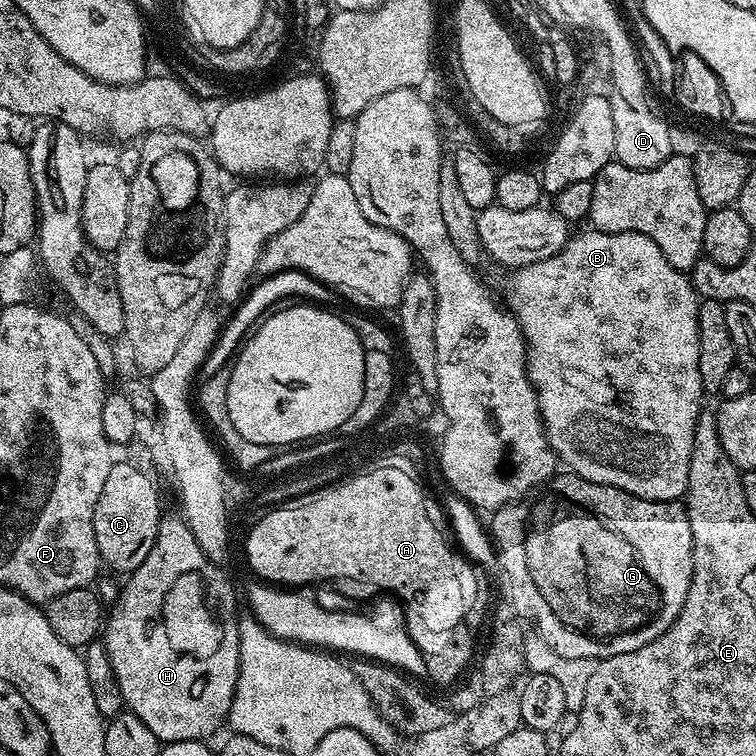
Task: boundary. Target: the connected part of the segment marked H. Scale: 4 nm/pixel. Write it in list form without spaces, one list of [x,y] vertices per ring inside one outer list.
[[[165,515],[158,526],[158,538],[154,546],[150,546],[150,554],[146,554],[146,562],[138,566],[127,577],[128,581],[123,581],[120,589],[120,597],[115,604],[111,605],[109,614],[106,616],[106,623],[102,628],[102,642],[110,654],[110,666],[114,666],[114,678],[118,678],[118,690],[122,690],[122,698],[127,711],[132,712],[142,722],[146,722],[146,727],[150,729],[150,734],[154,734],[156,739],[164,744],[173,744],[183,740],[204,740],[211,732],[216,732],[228,719],[228,711],[232,705],[232,699],[236,693],[236,683],[240,673],[240,651],[238,650],[238,611],[236,612],[236,592],[232,589],[230,581],[224,577],[221,565],[217,561],[206,558],[190,530],[190,526],[185,522],[183,515]]]

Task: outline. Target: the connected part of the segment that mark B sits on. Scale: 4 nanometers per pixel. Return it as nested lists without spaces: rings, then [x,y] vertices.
[[[587,230],[573,235],[566,242],[563,252],[542,262],[530,266],[511,269],[507,273],[508,281],[504,284],[503,303],[524,335],[528,362],[528,377],[536,391],[540,416],[544,420],[544,433],[550,446],[561,461],[569,464],[571,471],[590,482],[609,484],[626,490],[638,498],[647,500],[679,501],[688,490],[688,450],[690,447],[690,429],[696,425],[698,414],[702,410],[700,399],[706,396],[702,386],[702,374],[698,374],[698,310],[700,300],[692,286],[691,279],[679,272],[658,250],[646,234],[637,232],[598,232]]]

